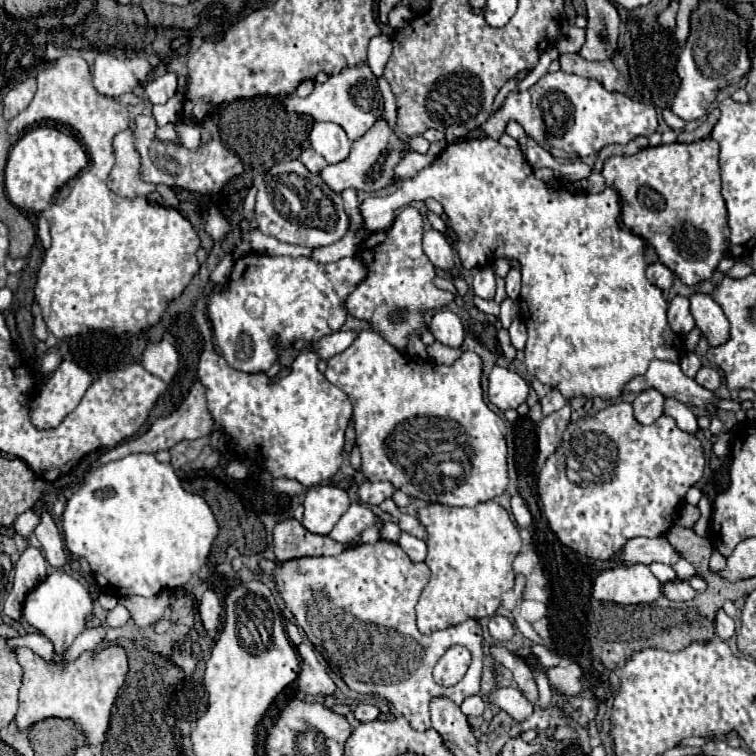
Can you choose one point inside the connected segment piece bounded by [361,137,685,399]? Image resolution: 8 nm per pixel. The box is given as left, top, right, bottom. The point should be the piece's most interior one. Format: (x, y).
(594, 321)

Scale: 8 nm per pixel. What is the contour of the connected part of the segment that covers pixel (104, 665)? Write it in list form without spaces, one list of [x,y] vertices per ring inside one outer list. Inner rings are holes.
[[[29,647],[17,649],[17,659],[23,667],[23,685],[19,689],[19,711],[17,711],[17,727],[21,731],[29,729],[33,723],[47,717],[67,717],[73,719],[77,729],[85,735],[89,745],[99,745],[105,741],[109,729],[109,715],[117,697],[117,691],[125,683],[127,655],[123,649],[111,647],[99,653],[85,651],[75,661],[57,665],[47,663]]]

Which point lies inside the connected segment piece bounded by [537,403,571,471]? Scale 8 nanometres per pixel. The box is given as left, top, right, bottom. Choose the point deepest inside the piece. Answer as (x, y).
(552, 427)

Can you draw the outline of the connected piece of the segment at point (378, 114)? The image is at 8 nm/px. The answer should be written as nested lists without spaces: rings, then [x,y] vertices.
[[[367,65],[345,69],[339,75],[329,77],[323,85],[315,83],[313,93],[305,99],[292,94],[283,100],[283,106],[289,112],[311,115],[315,121],[331,121],[341,125],[351,141],[361,139],[361,135],[365,135],[365,131],[369,131],[383,117],[383,95]]]

